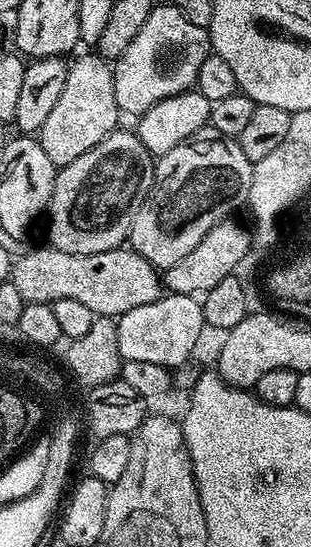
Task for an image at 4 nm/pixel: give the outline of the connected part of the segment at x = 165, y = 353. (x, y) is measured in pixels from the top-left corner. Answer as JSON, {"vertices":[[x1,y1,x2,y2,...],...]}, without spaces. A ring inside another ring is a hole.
{"vertices":[[162,294,151,305,139,305,117,319,119,329,119,353,122,360,147,361,170,369,190,362,193,350,206,330,201,299,192,295]]}

